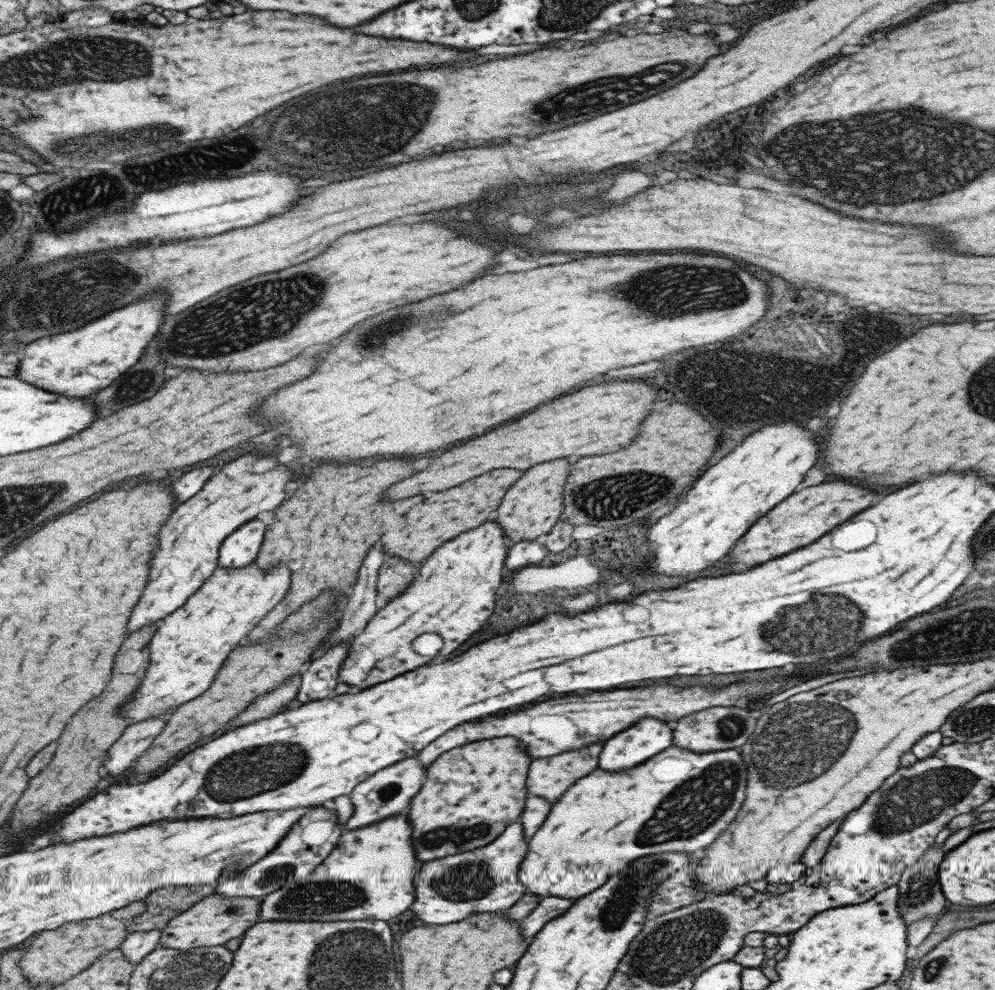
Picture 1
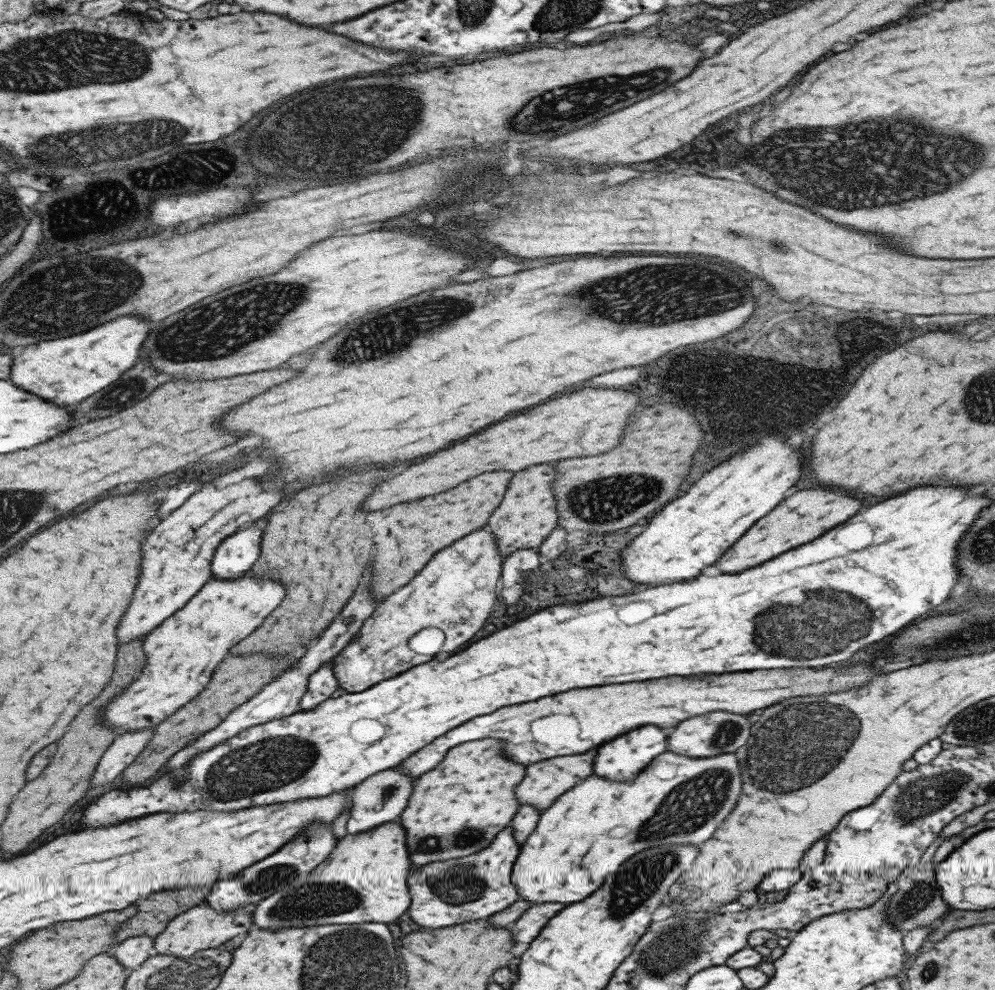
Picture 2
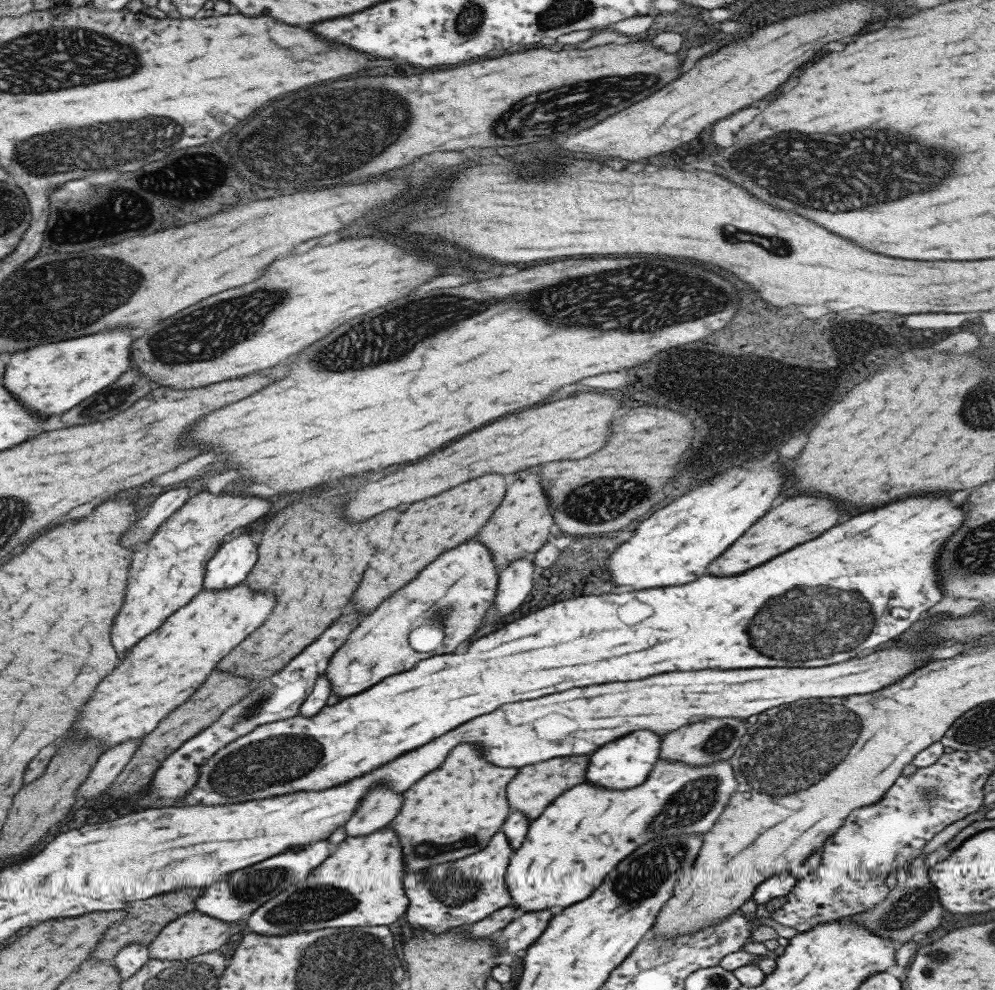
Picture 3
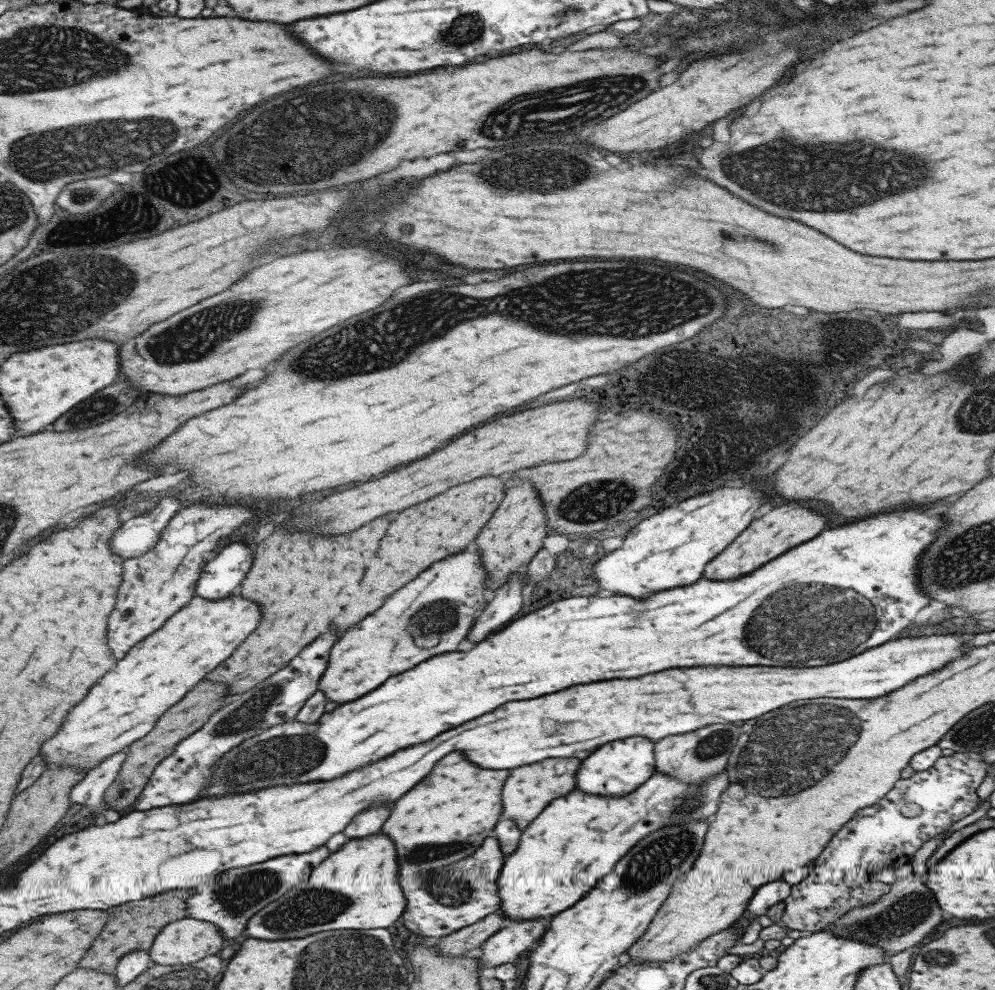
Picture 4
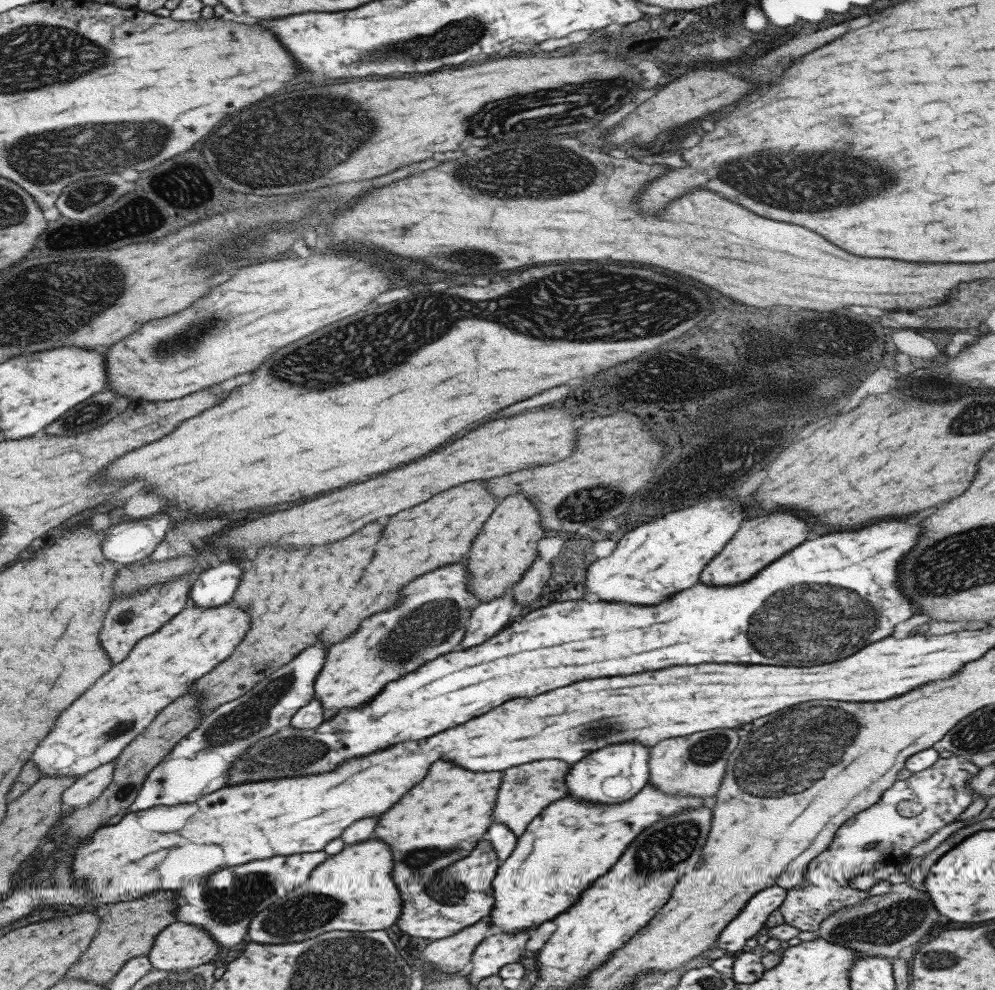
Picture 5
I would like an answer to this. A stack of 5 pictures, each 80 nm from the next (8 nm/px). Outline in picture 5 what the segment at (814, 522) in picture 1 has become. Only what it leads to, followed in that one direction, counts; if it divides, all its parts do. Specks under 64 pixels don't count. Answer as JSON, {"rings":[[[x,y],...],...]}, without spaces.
{"rings":[[[771,512],[761,518],[747,520],[735,536],[723,546],[723,550],[703,568],[699,582],[705,586],[733,586],[739,582],[749,580],[753,574],[757,574],[761,568],[783,556],[783,552],[789,552],[791,548],[799,546],[807,534],[811,532],[811,524],[801,520],[799,516],[791,512]]]}

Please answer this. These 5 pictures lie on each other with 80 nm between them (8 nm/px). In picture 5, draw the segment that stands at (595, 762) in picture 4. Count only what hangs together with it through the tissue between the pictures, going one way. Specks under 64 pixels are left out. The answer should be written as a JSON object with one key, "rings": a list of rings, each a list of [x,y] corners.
{"rings":[[[635,742],[613,744],[613,746],[605,746],[597,752],[591,752],[583,760],[575,762],[571,766],[569,774],[565,776],[567,794],[577,800],[597,802],[597,804],[625,802],[647,784],[649,780],[647,758],[649,758],[649,750]]]}

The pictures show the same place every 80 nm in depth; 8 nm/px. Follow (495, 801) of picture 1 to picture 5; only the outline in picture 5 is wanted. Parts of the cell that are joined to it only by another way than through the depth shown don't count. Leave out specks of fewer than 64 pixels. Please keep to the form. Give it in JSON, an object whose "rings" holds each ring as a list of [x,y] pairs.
{"rings":[[[433,762],[425,778],[403,794],[397,808],[391,806],[391,810],[383,812],[375,826],[375,838],[391,848],[393,874],[399,874],[399,878],[407,878],[407,874],[423,878],[423,874],[433,874],[465,858],[491,824],[499,782],[501,772],[479,774],[453,766],[453,762]]]}

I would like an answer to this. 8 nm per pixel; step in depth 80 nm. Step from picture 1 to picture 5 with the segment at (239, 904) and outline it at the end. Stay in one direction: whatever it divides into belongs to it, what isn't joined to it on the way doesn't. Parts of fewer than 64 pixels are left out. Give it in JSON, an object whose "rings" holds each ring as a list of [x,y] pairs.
{"rings":[[[175,921],[157,934],[147,958],[153,969],[176,971],[208,963],[218,950],[205,929]]]}

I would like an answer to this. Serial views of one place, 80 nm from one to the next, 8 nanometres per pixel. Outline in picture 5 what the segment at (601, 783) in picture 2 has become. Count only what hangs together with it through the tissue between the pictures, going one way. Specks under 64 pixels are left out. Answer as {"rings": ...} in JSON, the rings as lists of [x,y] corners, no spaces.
{"rings":[[[652,784],[643,786],[641,792],[629,798],[627,802],[613,806],[591,806],[573,798],[561,798],[557,802],[551,802],[532,818],[519,838],[516,838],[516,845],[511,854],[499,862],[491,881],[494,901],[487,920],[492,928],[497,926],[501,932],[507,933],[531,930],[545,920],[553,920],[559,913],[569,909],[595,878],[605,874],[618,861],[618,857],[627,849],[629,842],[641,834],[647,826],[686,808],[698,808],[702,805],[703,798],[664,793]]]}

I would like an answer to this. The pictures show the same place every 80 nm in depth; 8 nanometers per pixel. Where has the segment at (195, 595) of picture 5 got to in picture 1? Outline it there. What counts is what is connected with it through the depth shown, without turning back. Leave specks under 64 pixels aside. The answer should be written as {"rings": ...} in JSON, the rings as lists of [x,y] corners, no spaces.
{"rings":[[[251,519],[229,533],[219,547],[217,567],[231,570],[249,566],[257,556],[265,529],[263,522]]]}

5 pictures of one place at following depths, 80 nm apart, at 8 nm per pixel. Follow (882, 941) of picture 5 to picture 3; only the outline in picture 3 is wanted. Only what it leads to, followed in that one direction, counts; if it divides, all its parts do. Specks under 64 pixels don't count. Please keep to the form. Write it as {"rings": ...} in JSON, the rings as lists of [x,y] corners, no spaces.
{"rings":[[[913,862],[909,870],[899,869],[895,875],[895,886],[890,889],[887,896],[870,910],[859,912],[856,921],[873,934],[891,939],[899,946],[917,936],[925,936],[923,932],[935,928],[941,922],[943,910],[935,894],[936,888],[930,883],[928,872],[925,872],[925,865]]]}

